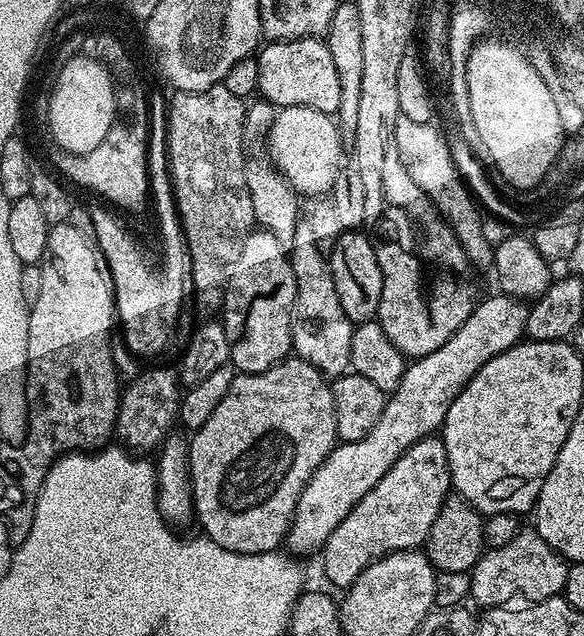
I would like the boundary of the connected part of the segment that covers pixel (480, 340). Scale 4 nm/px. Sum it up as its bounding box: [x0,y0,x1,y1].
[285,293,529,556]

